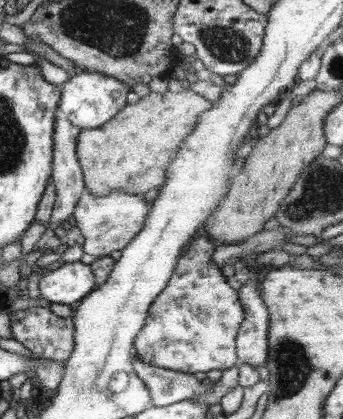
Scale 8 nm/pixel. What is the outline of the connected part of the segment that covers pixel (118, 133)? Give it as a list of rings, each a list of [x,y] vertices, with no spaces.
[[[190,89],[183,92],[166,90],[163,94],[150,92],[136,103],[126,104],[108,123],[96,129],[81,129],[77,137],[76,153],[83,173],[85,191],[98,197],[114,191],[143,195],[150,189],[160,188],[165,183],[169,163],[173,160],[179,145],[192,133],[199,115],[213,106],[200,94]]]

